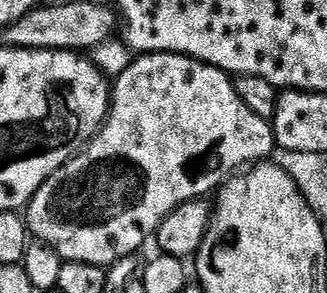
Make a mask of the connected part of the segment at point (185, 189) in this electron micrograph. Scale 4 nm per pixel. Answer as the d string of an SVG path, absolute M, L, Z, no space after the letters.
M142 54L133 57L130 68L126 68L126 72L122 72L114 80L114 85L110 90L108 117L104 119L104 125L100 127L99 134L79 154L75 154L65 166L58 168L58 172L51 174L42 184L42 188L38 188L38 192L26 207L26 225L35 241L45 242L50 248L54 248L54 252L58 252L58 256L65 262L82 262L111 268L115 262L120 262L123 258L130 257L135 250L142 249L144 241L147 238L149 241L155 235L162 220L166 220L166 216L170 216L174 208L192 202L195 198L204 198L208 196L208 193L211 195L237 172L271 159L272 150L276 149L276 137L272 131L271 121L255 114L240 99L235 81L224 71L181 54Z

